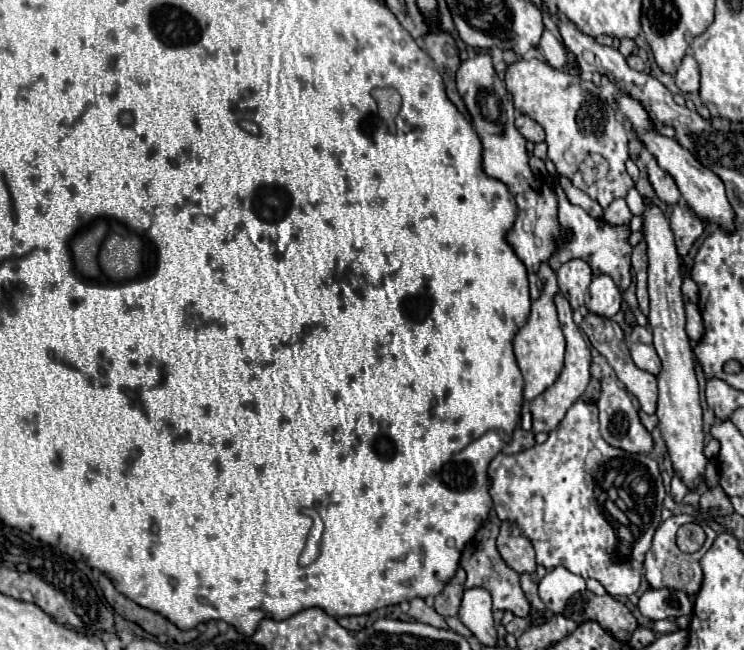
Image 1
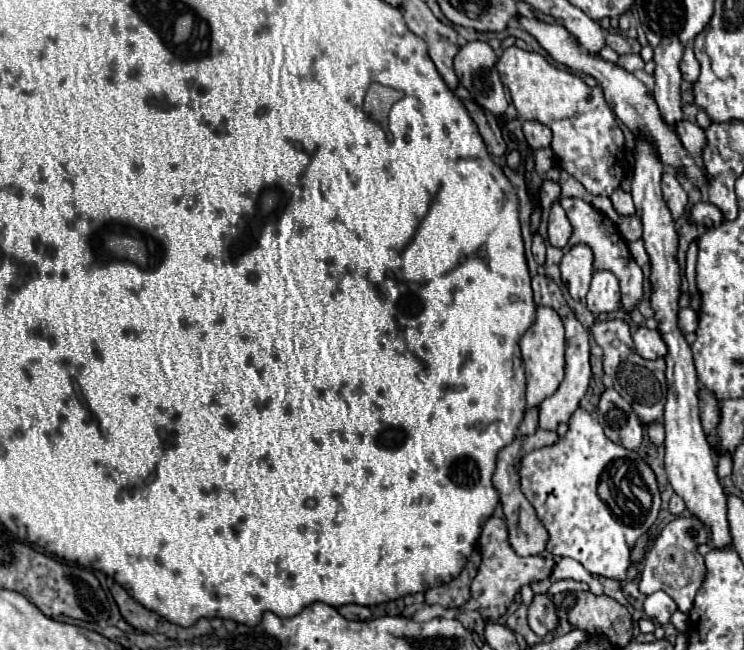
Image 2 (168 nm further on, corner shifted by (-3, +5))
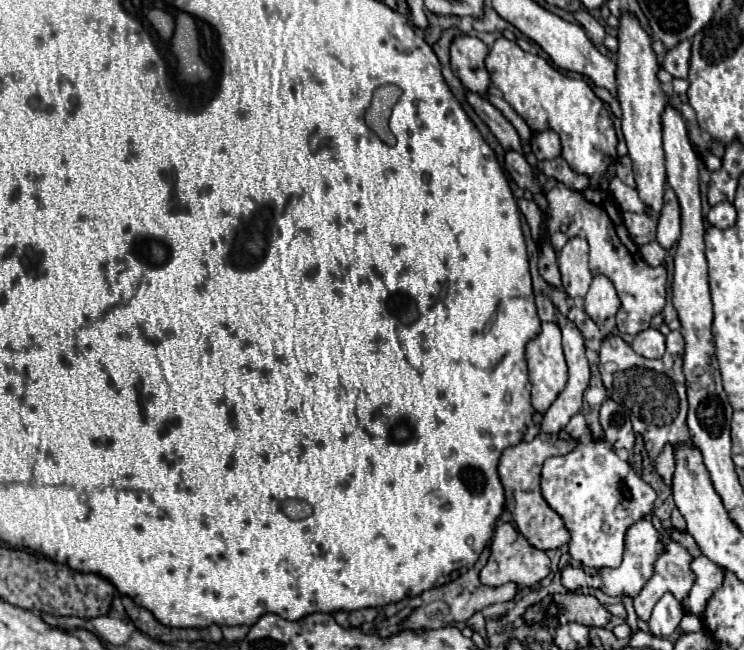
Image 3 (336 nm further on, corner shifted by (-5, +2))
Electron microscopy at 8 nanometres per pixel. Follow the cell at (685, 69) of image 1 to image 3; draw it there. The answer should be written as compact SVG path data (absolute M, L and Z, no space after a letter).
M684 40L678 46L666 50L660 66L666 72L670 72L674 78L686 78L688 76L688 52L690 52L690 42Z

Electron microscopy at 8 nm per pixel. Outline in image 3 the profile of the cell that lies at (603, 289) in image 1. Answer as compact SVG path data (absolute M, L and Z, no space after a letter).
M594 276L590 290L584 298L584 308L586 308L586 314L596 324L604 322L606 318L612 318L618 312L620 300L616 296L614 284L606 276Z

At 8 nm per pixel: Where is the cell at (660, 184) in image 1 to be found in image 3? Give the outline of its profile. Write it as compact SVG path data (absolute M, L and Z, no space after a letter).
M666 186L664 206L662 206L662 212L658 216L656 242L664 250L668 250L676 244L678 238L680 238L680 206L678 206L678 200L676 200L676 194L672 192L672 188Z

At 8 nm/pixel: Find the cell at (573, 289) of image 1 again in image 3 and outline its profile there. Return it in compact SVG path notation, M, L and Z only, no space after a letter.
M570 238L560 252L558 266L562 272L562 286L570 298L586 296L592 274L588 270L588 242L584 238Z

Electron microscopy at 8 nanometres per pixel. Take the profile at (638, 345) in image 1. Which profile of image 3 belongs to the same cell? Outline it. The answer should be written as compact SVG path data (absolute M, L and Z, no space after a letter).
M646 328L642 332L638 332L634 336L632 342L632 350L644 358L662 358L664 356L664 348L666 348L666 338L660 330L656 328Z

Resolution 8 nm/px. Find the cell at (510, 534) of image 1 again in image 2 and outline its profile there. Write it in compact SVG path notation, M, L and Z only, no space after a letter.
M538 429L534 435L518 435L510 445L506 445L500 453L498 453L498 461L496 461L496 473L494 473L494 487L500 495L500 503L504 507L504 517L506 517L506 525L508 525L508 541L512 545L512 549L520 555L520 557L528 557L528 555L540 555L544 553L544 545L546 545L546 529L544 525L538 521L532 505L526 501L526 497L522 495L520 491L520 485L518 485L518 475L516 475L516 465L518 461L538 449L538 447L546 447L546 445L552 445L554 441L558 441L558 435L554 431L542 431Z

